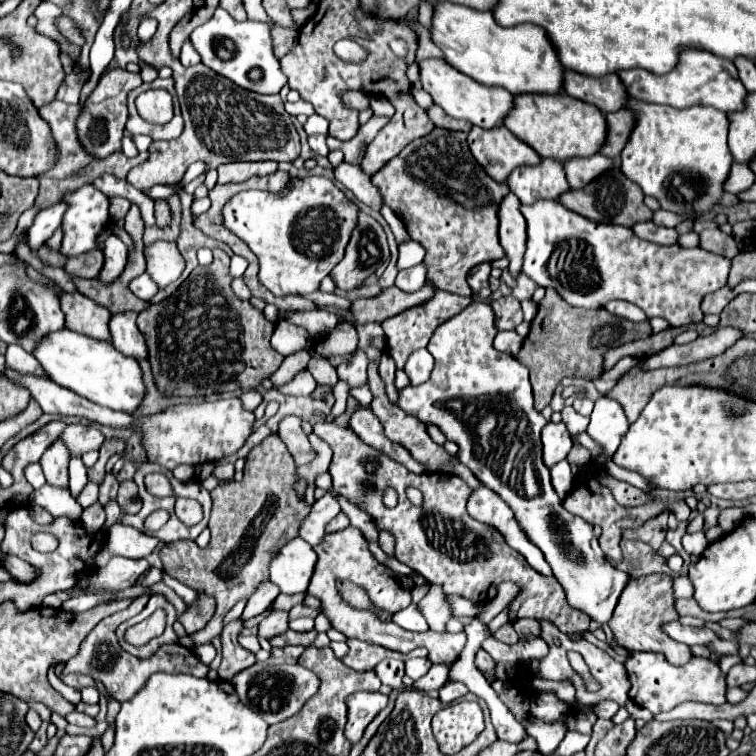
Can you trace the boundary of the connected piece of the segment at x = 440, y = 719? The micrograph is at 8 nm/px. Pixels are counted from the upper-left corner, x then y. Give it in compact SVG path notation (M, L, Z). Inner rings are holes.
M474 701L448 705L432 719L434 737L446 755L454 755L472 743L484 728L482 709Z

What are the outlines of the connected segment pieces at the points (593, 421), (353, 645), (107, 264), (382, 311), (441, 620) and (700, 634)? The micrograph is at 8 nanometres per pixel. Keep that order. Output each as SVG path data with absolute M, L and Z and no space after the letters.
M600 397L594 403L594 411L590 415L590 425L586 429L586 433L598 443L600 453L594 455L594 465L598 465L600 469L606 467L606 463L610 461L610 453L614 453L624 437L628 429L628 419L622 413L622 407L608 397Z
M348 639L346 643L348 643L350 651L348 651L348 655L342 661L348 667L356 669L356 671L370 671L370 669L374 669L386 657L394 659L394 651L384 649L380 645L364 643L364 641L358 641L358 639Z
M114 233L108 235L104 245L106 245L106 249L104 249L106 251L106 259L104 259L104 267L102 267L100 275L98 275L98 279L102 283L114 283L122 275L122 269L126 267L128 249L122 243L122 239L118 235L114 235Z
M424 285L420 291L416 293L404 293L400 295L400 291L396 291L394 287L382 289L376 297L368 297L368 299L356 299L352 303L352 315L354 315L354 325L364 325L364 323L382 323L388 317L394 317L418 303L424 303L432 297L432 287Z
M432 585L428 595L418 603L422 615L426 617L430 631L444 631L444 625L452 617L452 609L444 599L444 591L438 585Z
M678 621L664 625L664 631L672 639L676 639L680 643L686 643L690 647L694 647L694 645L708 645L708 643L718 639L718 633L712 631L710 627L686 627L686 625L678 623Z

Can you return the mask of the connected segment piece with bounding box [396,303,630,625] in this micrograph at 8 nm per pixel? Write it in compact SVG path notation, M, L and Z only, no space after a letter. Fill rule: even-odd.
M470 303L462 313L450 317L430 337L430 343L426 349L434 357L434 371L430 379L418 387L404 387L398 389L398 401L396 405L406 411L408 415L420 419L424 425L436 425L446 439L454 441L460 451L460 461L474 473L474 477L494 493L502 497L502 501L514 511L514 517L524 529L526 537L544 553L546 561L552 567L554 577L564 587L568 603L584 613L588 613L598 623L608 623L620 591L626 587L626 581L630 579L628 573L612 567L598 547L598 539L592 533L592 525L588 525L584 519L570 515L566 509L560 507L560 499L550 483L550 471L542 463L542 443L540 443L540 431L548 423L536 409L532 401L532 387L528 381L528 369L514 359L512 355L506 355L498 349L494 349L494 337L496 337L496 315L494 309L486 303Z

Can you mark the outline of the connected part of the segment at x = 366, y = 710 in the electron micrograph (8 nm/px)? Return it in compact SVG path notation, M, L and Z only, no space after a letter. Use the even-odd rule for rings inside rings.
M360 691L348 697L348 723L346 739L358 743L368 727L368 723L386 707L386 701L380 701L380 693Z

